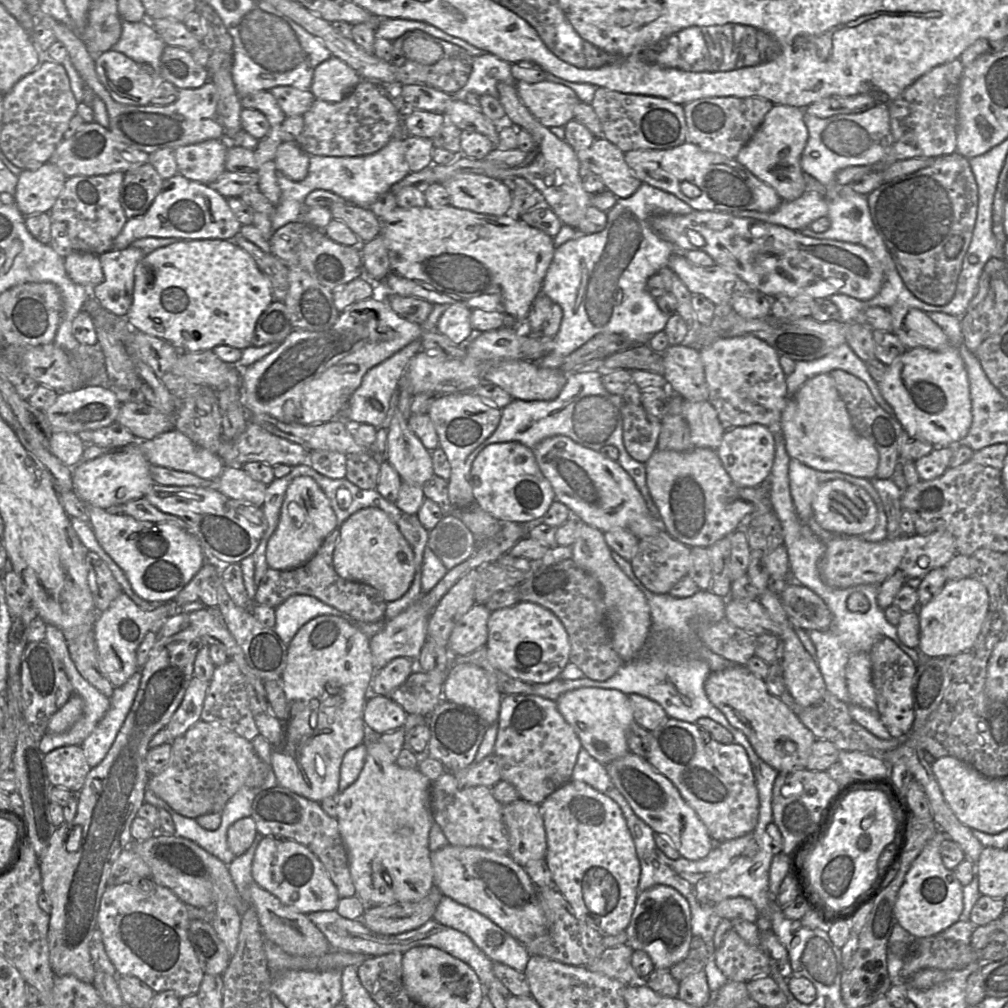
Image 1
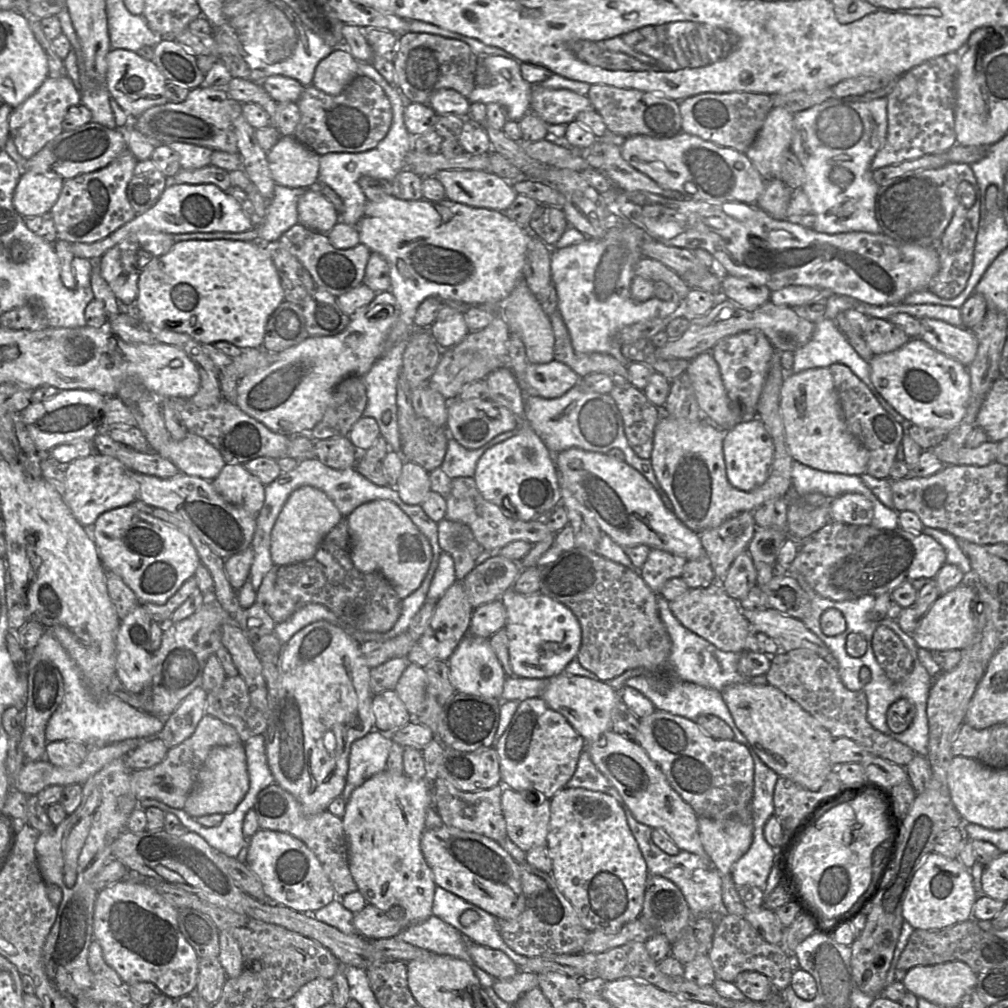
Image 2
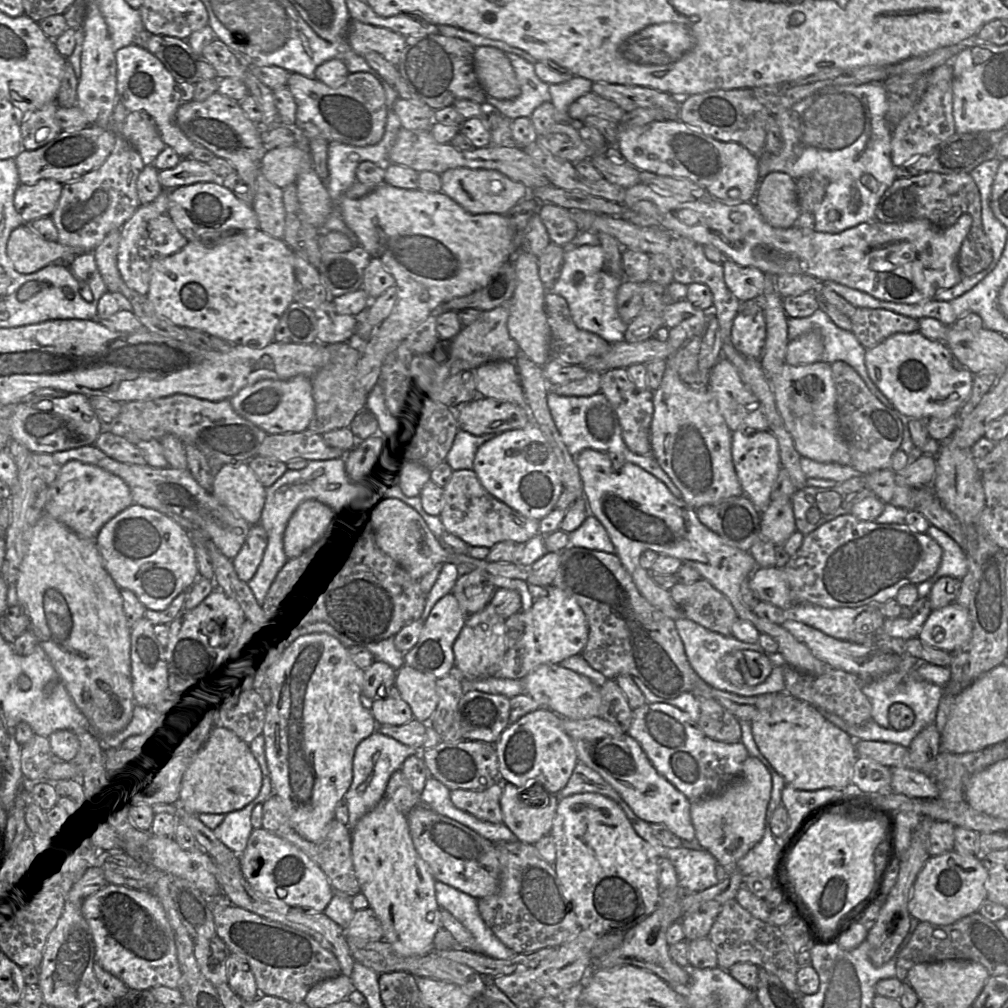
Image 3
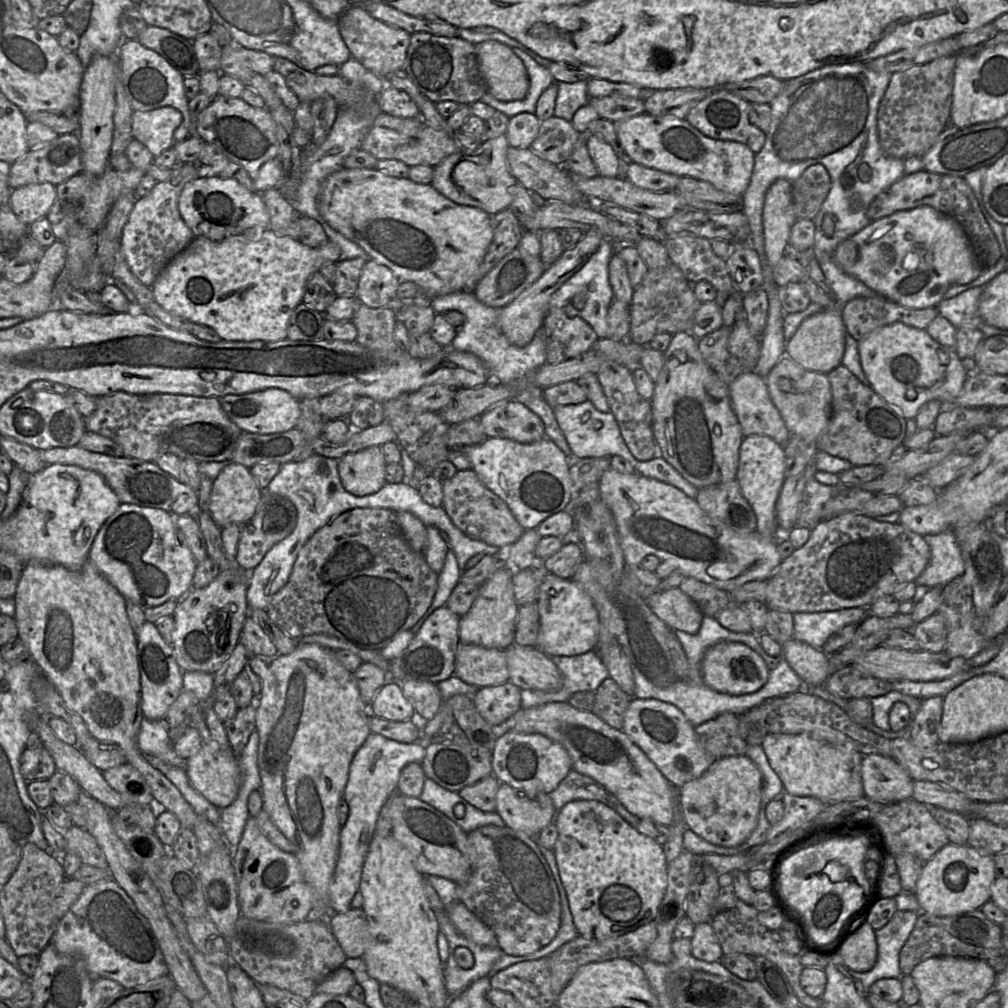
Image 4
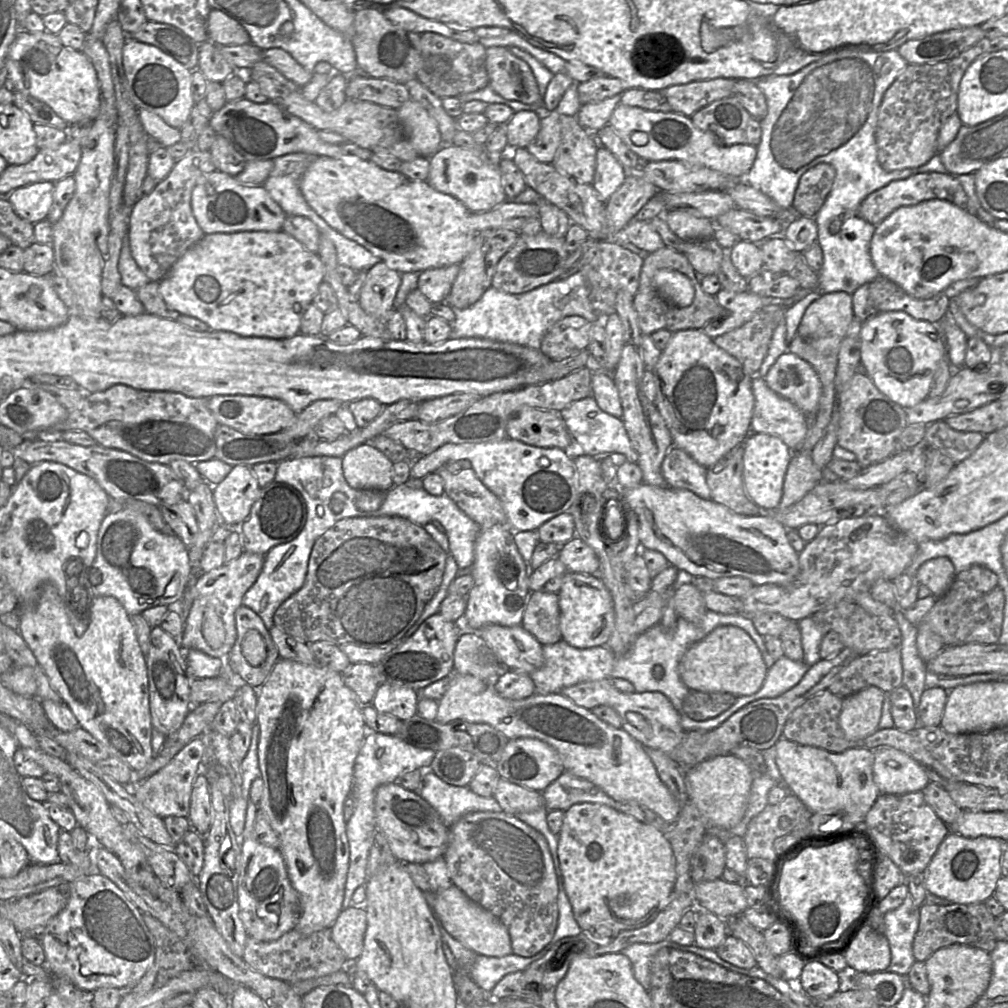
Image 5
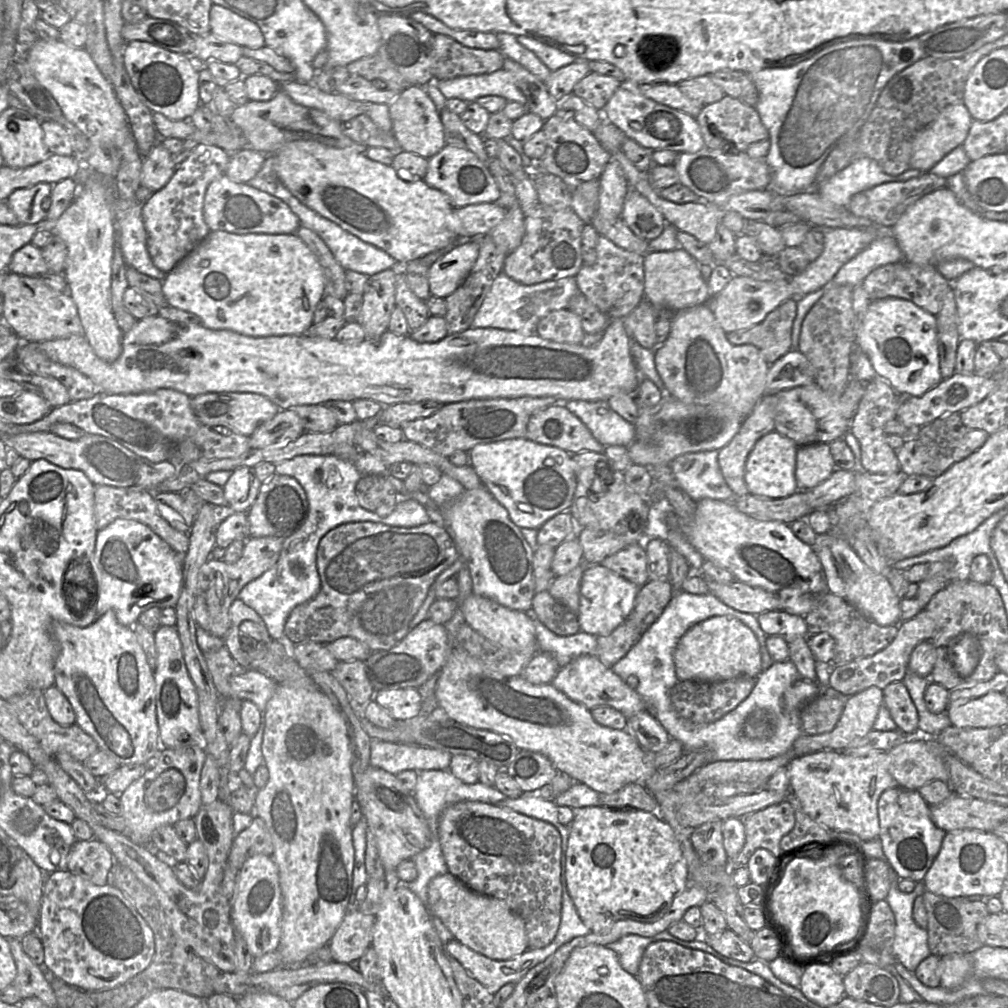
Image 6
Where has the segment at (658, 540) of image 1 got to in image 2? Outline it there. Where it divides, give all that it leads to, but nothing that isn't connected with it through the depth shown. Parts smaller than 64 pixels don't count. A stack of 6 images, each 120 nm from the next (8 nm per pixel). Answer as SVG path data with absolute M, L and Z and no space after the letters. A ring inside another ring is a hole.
M651 549L640 569L640 574L650 589L660 595L667 580L681 577L683 567L687 562L683 557L663 550Z

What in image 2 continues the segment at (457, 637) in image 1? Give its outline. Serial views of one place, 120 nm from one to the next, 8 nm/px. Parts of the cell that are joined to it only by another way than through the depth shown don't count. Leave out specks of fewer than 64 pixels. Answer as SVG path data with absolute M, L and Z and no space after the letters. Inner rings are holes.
M500 598L485 603L473 610L468 633L484 638L505 627L506 608Z

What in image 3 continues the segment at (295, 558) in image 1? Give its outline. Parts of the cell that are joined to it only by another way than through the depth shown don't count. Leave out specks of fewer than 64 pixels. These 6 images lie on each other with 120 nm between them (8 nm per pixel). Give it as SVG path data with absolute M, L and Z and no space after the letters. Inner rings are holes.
M307 500L295 510L284 532L284 552L288 560L318 544L328 533L337 514L317 500Z

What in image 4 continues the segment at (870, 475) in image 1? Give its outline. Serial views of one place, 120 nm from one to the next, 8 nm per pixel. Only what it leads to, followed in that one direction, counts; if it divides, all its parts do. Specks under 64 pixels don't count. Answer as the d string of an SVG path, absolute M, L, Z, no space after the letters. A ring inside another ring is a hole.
M784 355L765 377L770 398L792 436L818 442L832 409L831 386L826 373L808 370Z

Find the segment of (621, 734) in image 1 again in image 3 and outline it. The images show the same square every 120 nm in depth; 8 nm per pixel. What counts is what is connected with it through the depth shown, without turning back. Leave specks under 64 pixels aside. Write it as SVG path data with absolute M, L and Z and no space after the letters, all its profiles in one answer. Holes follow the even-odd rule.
M541 664L522 679L526 694L562 718L580 720L599 716L600 687L582 674L558 664Z

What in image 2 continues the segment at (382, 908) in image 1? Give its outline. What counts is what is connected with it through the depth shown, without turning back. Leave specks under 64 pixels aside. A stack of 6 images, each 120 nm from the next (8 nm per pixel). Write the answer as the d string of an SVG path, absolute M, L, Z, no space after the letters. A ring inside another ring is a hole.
M368 903L354 914L353 924L357 933L368 940L395 937L410 926L406 913L403 919L394 920L386 912Z

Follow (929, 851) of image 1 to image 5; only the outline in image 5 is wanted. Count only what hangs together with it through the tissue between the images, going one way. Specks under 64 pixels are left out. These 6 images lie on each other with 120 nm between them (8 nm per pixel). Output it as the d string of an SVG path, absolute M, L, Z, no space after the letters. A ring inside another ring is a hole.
M950 832L924 871L926 890L954 904L984 903L993 896L997 881L1002 877L1000 860L1003 850L1004 842L997 838L966 838Z

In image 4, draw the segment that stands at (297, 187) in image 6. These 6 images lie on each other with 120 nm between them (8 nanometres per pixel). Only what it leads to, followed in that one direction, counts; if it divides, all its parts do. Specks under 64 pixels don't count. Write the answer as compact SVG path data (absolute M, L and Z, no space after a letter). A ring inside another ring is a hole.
M345 168L333 172L322 183L317 195L317 206L319 213L325 221L343 236L359 245L367 254L368 258L377 261L388 267L400 282L413 282L418 285L428 296L437 297L457 291L464 291L468 280L477 272L489 245L493 238L491 227L491 215L485 211L466 205L459 205L439 193L430 184L415 183L409 178L395 178L385 175L383 172L374 169Z

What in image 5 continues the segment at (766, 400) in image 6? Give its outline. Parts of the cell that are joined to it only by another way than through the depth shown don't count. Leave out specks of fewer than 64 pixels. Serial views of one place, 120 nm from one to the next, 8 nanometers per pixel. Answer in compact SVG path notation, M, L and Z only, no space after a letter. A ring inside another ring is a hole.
M744 442L708 468L706 482L711 492L711 500L737 514L757 516L761 514L761 510L750 499L743 484L743 454Z

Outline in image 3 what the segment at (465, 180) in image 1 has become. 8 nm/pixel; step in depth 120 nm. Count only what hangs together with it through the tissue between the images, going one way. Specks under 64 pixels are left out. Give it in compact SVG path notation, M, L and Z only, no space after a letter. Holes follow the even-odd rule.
M457 167L448 169L439 176L441 191L467 212L473 214L497 213L503 215L508 209L529 195L529 190L522 183L495 170Z

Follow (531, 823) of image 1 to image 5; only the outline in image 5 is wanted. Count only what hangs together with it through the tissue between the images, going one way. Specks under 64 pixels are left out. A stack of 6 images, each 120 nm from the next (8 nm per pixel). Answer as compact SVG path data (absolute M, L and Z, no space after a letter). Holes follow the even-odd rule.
M503 778L498 782L494 798L503 811L511 815L532 812L544 806L542 792L527 789Z

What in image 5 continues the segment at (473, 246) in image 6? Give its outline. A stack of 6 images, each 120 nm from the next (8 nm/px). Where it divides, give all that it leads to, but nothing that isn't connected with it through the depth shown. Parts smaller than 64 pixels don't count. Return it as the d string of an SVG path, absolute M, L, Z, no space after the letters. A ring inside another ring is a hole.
M460 264L427 269L420 273L417 281L417 289L419 289L431 303L443 303L450 294L459 270Z

